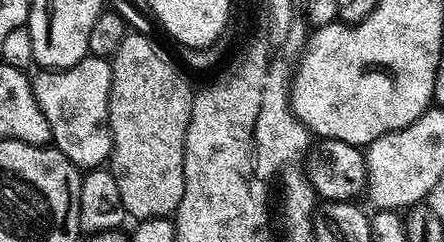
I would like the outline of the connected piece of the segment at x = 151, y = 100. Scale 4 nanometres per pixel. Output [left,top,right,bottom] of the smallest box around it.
[109,32,193,219]

